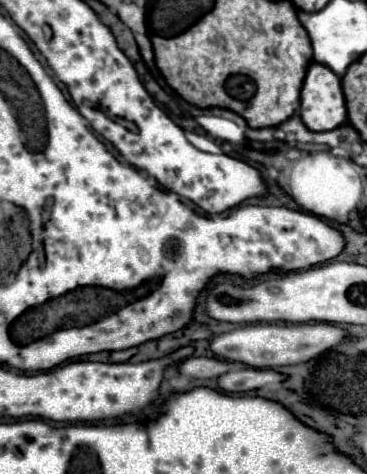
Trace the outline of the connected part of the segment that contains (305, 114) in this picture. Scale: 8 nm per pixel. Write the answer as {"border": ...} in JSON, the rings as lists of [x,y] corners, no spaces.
{"border":[[[323,64],[309,66],[301,90],[301,120],[309,130],[325,132],[347,122],[341,78]]]}

